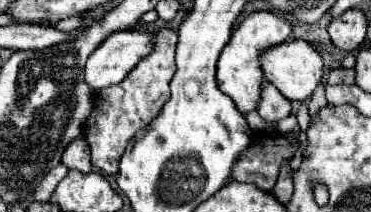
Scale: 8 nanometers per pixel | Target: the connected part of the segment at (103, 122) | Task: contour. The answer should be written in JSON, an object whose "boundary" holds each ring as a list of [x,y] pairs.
{"boundary":[[[160,27],[154,33],[154,49],[138,61],[138,65],[124,77],[122,83],[102,89],[96,93],[94,99],[94,109],[86,121],[86,141],[92,151],[92,163],[106,171],[108,175],[116,175],[118,171],[118,161],[128,145],[128,141],[136,135],[138,129],[146,127],[160,107],[168,101],[170,89],[168,83],[174,77],[176,65],[174,65],[174,49],[176,49],[178,35],[176,31],[168,27]]]}

